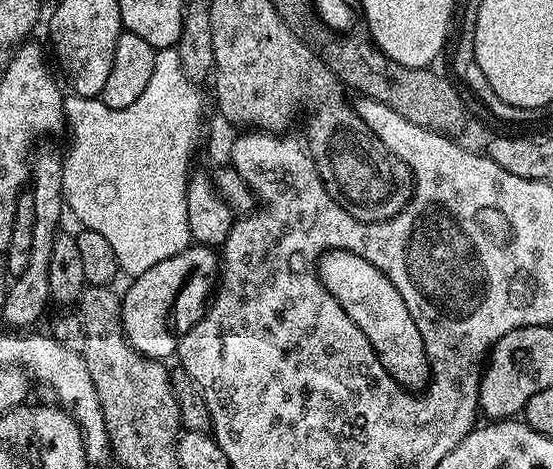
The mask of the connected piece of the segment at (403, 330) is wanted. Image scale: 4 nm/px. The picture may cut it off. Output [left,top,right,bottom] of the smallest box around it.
[317,251,430,392]

